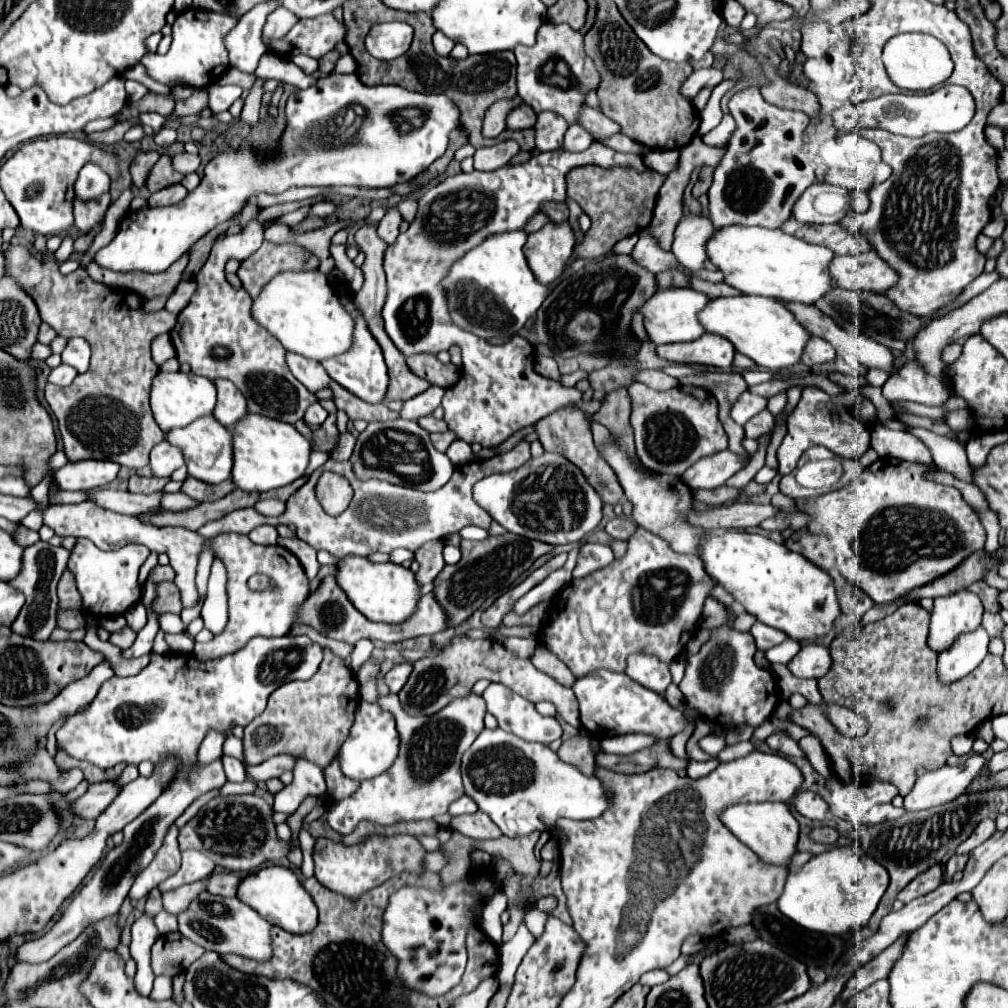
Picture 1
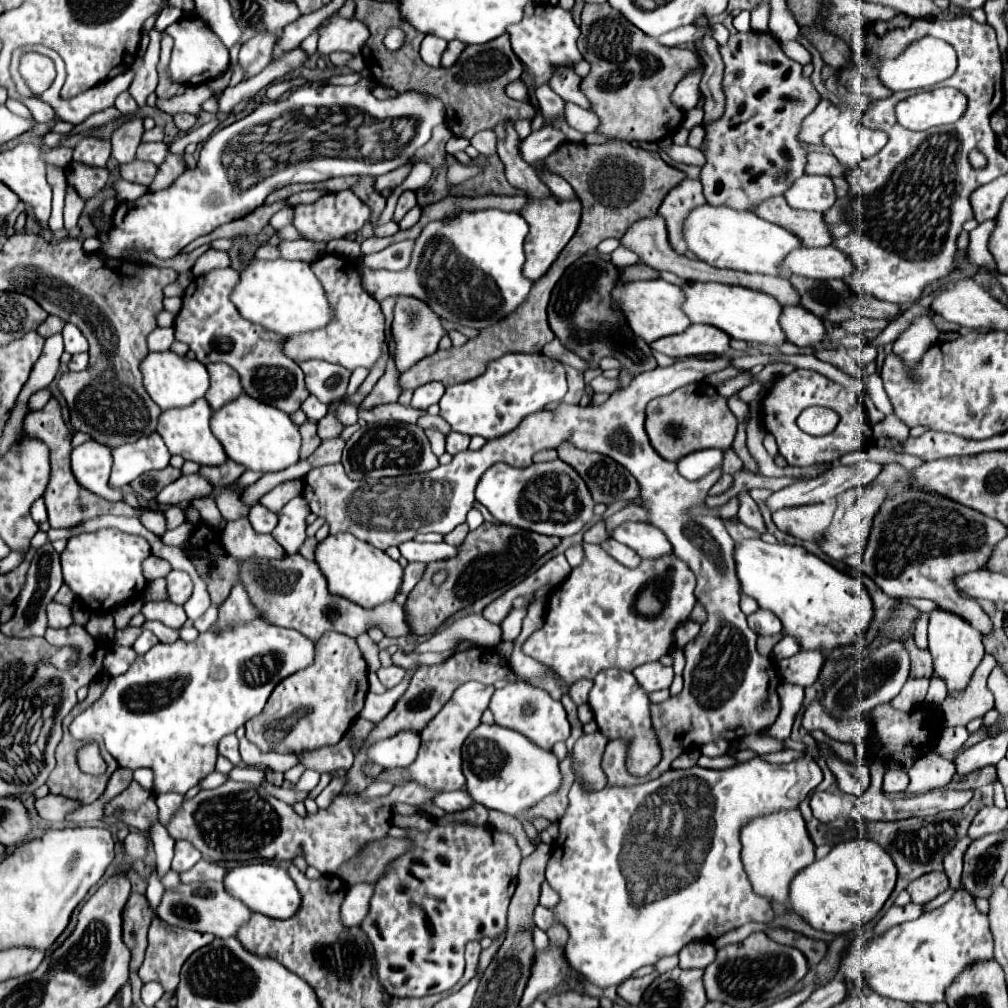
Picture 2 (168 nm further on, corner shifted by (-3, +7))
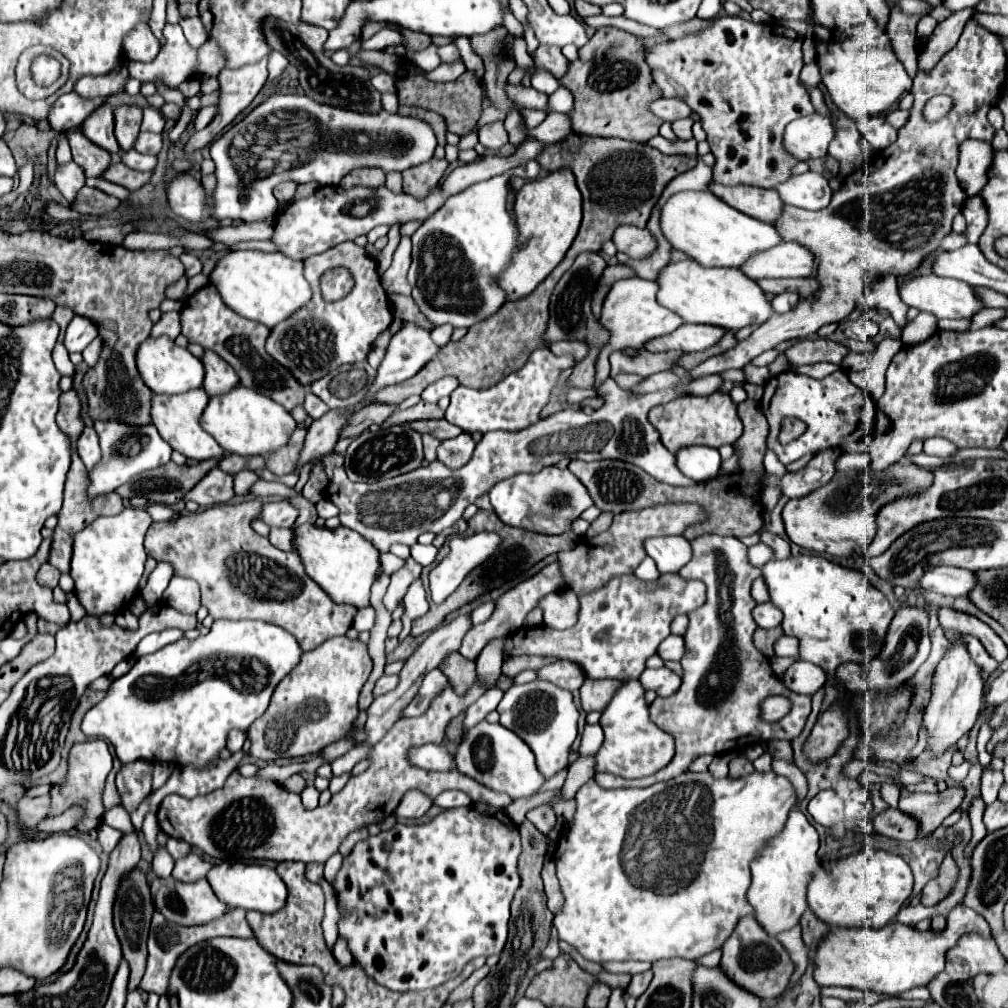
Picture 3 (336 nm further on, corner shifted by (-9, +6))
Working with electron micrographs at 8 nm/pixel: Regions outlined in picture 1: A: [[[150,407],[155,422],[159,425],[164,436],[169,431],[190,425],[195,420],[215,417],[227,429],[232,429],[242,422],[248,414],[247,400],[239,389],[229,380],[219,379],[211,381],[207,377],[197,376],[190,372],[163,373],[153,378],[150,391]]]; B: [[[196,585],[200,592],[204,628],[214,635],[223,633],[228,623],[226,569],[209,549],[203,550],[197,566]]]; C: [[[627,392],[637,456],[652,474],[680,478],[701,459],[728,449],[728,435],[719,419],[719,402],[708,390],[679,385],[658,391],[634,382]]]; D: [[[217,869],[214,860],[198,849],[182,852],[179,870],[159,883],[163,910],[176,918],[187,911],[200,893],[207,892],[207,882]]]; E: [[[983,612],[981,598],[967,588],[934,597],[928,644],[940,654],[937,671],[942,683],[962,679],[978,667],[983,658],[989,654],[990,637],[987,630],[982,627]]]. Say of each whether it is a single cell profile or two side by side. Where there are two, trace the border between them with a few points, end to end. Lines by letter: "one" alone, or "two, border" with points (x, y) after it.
A: two, border (214, 381), (216, 404), (212, 415)
B: two, border (214, 558), (210, 566), (205, 596), (201, 603)
C: one
D: two, border (209, 876), (182, 884), (162, 894)
E: two, border (981, 626), (976, 626), (972, 630), (963, 632), (947, 648), (939, 653)

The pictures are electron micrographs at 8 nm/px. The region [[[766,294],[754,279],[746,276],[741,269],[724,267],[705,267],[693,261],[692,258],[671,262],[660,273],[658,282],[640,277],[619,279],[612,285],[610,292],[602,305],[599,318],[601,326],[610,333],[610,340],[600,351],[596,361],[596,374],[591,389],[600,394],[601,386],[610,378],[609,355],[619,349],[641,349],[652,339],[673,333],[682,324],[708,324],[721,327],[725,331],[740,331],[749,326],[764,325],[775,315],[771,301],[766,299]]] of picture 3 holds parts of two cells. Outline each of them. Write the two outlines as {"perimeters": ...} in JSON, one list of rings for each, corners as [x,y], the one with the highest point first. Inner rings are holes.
{"perimeters":[[[[692,258],[686,260],[671,262],[660,273],[658,279],[660,287],[656,294],[657,301],[660,305],[670,309],[683,319],[684,324],[708,324],[721,327],[725,331],[740,331],[749,326],[764,325],[765,321],[769,321],[775,315],[771,301],[766,299],[766,294],[759,287],[754,279],[746,276],[741,269],[724,268],[724,267],[705,267],[700,263],[693,261]]],[[[640,277],[619,279],[612,285],[610,292],[602,305],[599,318],[601,326],[610,333],[610,340],[600,351],[596,361],[596,374],[591,389],[600,394],[601,386],[610,378],[609,355],[619,349],[641,349],[652,339],[673,333],[684,324],[682,318],[676,313],[660,305],[656,294],[660,287],[654,280],[646,280]]]]}

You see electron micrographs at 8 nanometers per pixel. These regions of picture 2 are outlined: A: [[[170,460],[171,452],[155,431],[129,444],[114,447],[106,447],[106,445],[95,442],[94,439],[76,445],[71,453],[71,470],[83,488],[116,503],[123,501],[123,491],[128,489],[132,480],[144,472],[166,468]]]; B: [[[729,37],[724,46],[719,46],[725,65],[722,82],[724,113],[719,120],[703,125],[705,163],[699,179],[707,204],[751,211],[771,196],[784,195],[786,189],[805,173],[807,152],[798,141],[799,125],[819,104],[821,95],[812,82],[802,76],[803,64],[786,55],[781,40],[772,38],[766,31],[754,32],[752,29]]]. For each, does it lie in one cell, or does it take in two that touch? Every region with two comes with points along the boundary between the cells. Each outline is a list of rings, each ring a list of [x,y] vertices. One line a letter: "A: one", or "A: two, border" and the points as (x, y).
A: two, border (109, 447), (112, 463), (107, 483), (112, 488), (123, 490)
B: one

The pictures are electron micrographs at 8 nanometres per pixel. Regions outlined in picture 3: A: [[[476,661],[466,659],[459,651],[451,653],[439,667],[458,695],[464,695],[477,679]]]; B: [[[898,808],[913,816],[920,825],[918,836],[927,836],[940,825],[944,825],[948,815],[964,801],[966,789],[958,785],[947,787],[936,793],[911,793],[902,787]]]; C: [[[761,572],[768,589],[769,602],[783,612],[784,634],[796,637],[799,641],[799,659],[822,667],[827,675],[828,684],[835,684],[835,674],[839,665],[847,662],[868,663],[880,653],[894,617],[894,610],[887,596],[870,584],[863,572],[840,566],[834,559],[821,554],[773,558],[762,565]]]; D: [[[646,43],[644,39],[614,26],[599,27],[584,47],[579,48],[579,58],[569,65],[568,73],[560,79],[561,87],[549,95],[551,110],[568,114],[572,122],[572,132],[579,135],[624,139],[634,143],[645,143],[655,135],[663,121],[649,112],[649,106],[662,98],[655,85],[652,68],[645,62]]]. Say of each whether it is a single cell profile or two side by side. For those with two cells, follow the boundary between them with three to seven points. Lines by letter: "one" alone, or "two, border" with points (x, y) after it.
A: one
B: one
C: one
D: two, border (561, 86), (563, 85), (572, 93), (573, 102), (569, 114)

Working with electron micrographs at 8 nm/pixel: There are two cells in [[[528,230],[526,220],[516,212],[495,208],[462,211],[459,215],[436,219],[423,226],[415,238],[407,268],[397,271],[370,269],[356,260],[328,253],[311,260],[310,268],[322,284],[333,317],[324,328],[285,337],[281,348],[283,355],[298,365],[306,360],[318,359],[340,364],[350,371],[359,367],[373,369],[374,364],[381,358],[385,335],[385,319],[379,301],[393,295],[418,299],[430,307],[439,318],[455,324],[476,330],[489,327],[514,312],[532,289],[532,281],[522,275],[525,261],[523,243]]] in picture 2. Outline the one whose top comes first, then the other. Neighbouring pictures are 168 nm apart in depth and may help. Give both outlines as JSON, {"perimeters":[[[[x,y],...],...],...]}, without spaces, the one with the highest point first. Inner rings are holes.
{"perimeters":[[[[495,208],[462,211],[459,215],[436,219],[425,224],[415,238],[407,268],[397,271],[370,269],[359,262],[362,285],[375,300],[382,301],[393,295],[410,296],[425,303],[441,319],[483,330],[514,312],[532,289],[532,281],[522,275],[523,243],[528,230],[521,214]]],[[[325,253],[311,260],[309,265],[322,284],[333,317],[324,328],[285,337],[281,348],[283,355],[298,365],[306,360],[318,359],[340,364],[350,371],[359,367],[373,369],[374,364],[381,358],[385,319],[379,301],[362,285],[359,263],[347,257]]]]}

